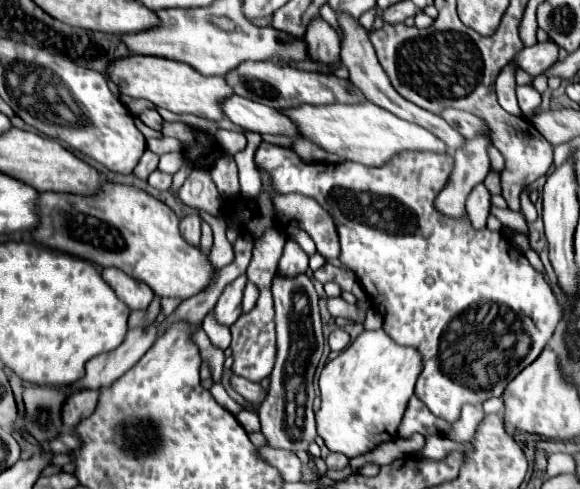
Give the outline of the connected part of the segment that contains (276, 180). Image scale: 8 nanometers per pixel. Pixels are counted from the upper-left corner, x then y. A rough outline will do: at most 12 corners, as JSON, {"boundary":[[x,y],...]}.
{"boundary":[[452,157],[304,163],[416,397],[502,397],[564,317],[498,233],[434,209]]}

